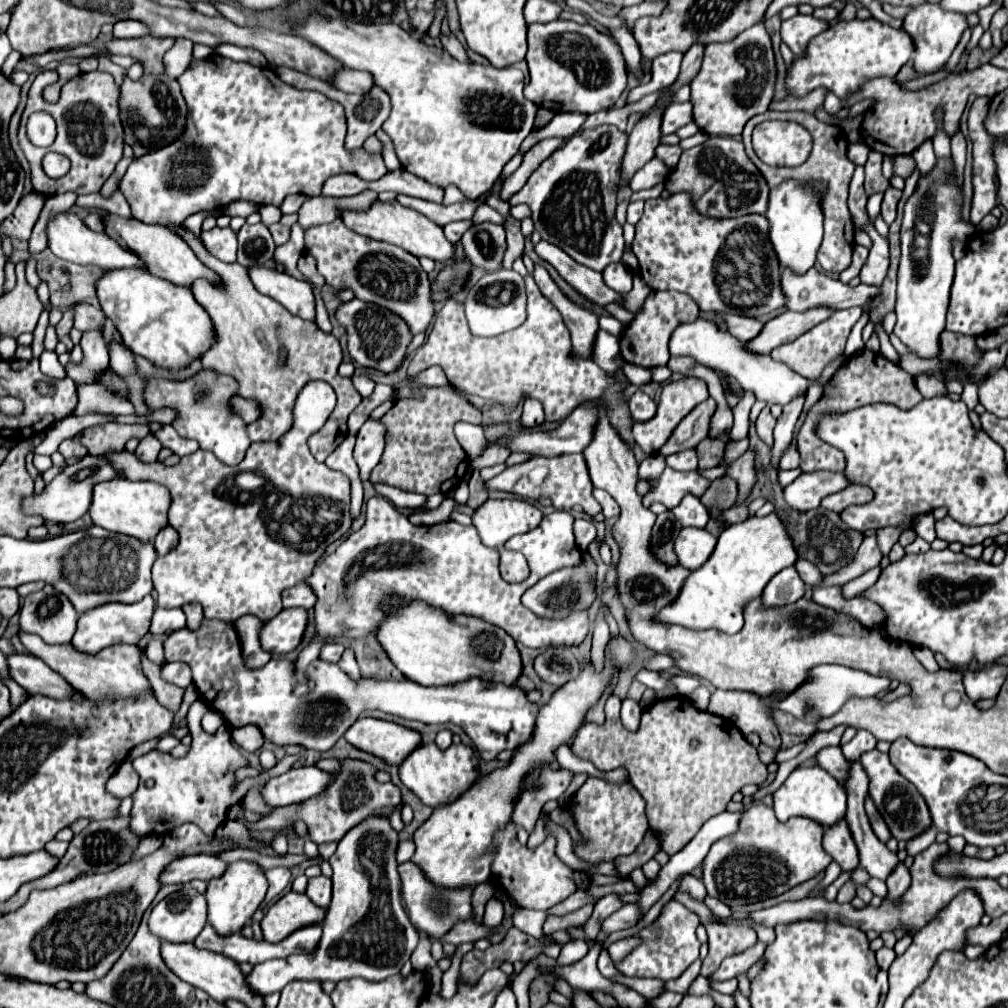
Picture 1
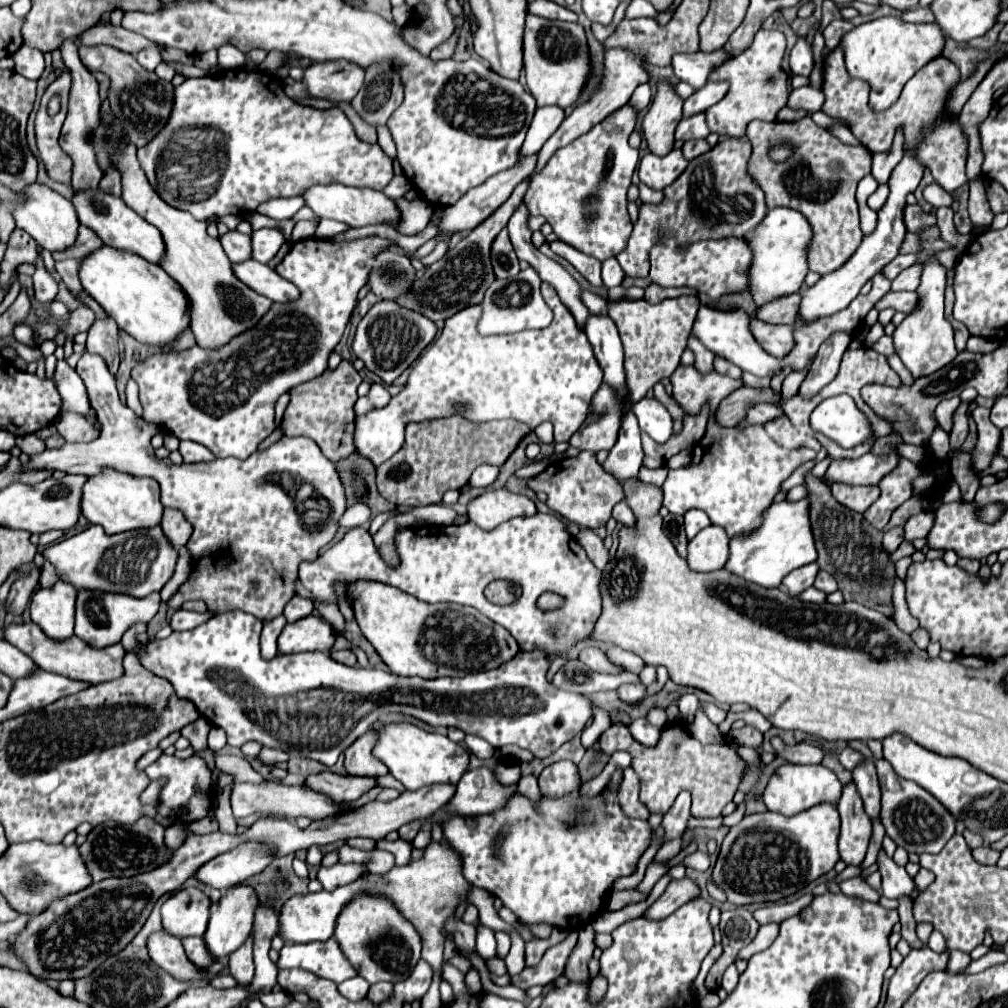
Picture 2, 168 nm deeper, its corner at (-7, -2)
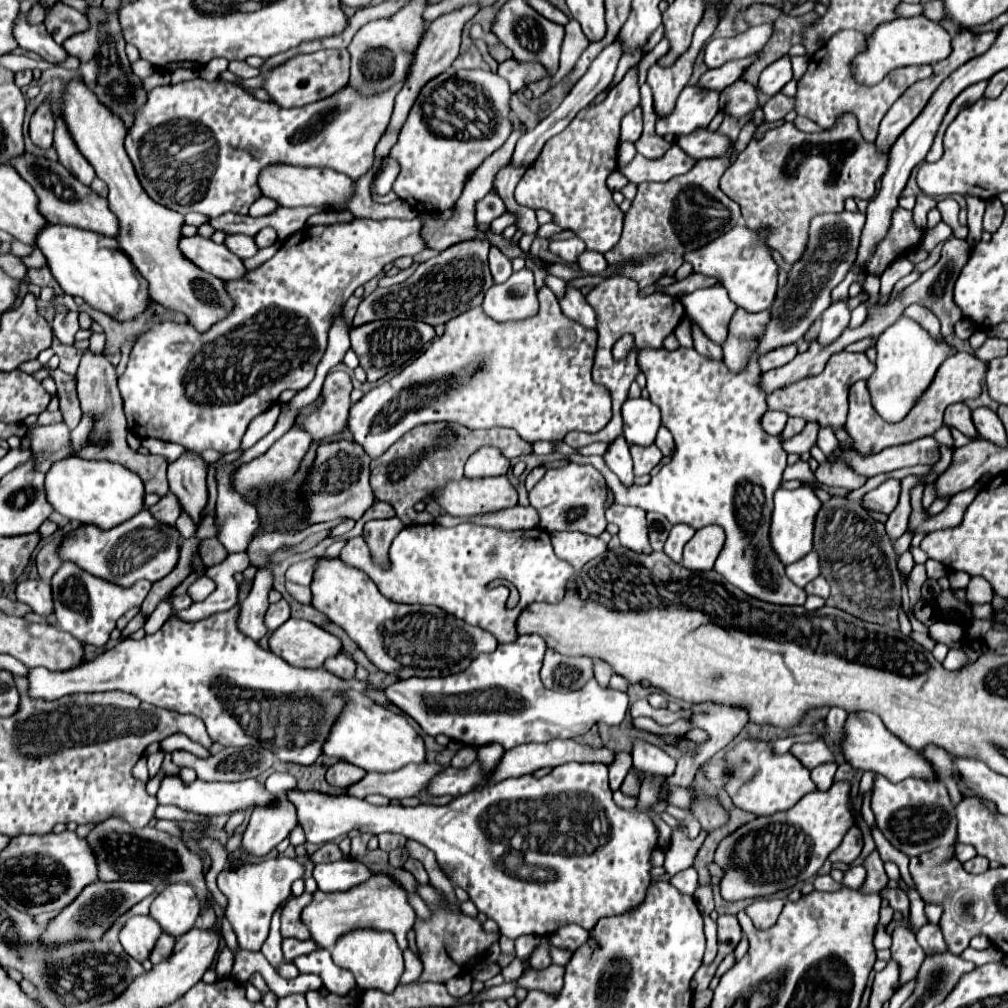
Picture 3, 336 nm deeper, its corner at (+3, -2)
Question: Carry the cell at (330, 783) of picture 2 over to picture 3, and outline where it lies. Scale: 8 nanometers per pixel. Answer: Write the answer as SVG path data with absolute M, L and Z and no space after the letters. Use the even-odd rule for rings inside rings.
M407 764L405 768L389 774L377 774L369 772L361 782L355 782L355 786L347 788L349 796L365 798L369 794L383 794L387 798L407 798L407 796L419 796L419 792L427 786L427 782L441 772L443 768L437 764Z

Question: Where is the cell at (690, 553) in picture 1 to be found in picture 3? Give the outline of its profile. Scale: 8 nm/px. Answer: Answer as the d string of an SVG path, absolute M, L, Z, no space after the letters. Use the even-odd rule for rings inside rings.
M705 526L685 544L681 564L689 570L711 570L725 542L725 532L719 526Z

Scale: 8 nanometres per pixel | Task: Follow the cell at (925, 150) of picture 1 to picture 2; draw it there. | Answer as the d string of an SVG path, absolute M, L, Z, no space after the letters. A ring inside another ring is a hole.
M931 184L923 190L923 196L929 204L933 204L933 208L941 208L941 206L953 206L953 198L939 186L939 184Z

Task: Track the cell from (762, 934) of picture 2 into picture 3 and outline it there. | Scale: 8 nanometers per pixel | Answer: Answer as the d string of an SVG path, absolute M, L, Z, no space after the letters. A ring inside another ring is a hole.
M755 900L751 906L745 908L745 912L751 916L755 928L771 928L777 922L777 916L783 908L785 900Z

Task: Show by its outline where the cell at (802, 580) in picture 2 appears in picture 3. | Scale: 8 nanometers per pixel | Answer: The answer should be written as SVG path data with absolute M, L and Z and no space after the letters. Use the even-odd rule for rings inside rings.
M811 550L805 558L797 560L795 564L787 566L787 578L791 578L791 582L795 582L795 586L803 588L815 576L819 576L819 556L815 550Z

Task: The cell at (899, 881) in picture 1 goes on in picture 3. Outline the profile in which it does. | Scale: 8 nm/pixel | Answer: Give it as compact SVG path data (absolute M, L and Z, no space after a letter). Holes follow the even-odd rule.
M895 928L893 930L893 946L891 946L893 960L901 966L901 984L915 978L919 972L919 966L925 960L923 948L917 944L915 934L907 928Z

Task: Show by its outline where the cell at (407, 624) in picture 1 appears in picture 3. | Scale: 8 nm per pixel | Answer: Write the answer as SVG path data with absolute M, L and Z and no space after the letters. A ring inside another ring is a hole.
M319 558L311 592L313 608L339 624L379 670L397 678L459 674L479 654L491 654L497 650L497 638L491 632L471 626L435 606L391 602L377 590L367 574L339 562L339 558Z

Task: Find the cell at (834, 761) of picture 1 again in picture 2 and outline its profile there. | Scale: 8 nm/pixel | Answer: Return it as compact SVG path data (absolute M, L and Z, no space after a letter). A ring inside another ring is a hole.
M853 782L843 788L837 808L841 814L841 836L839 836L841 860L845 864L859 866L867 854L871 838L871 818L865 814L861 796L857 794Z

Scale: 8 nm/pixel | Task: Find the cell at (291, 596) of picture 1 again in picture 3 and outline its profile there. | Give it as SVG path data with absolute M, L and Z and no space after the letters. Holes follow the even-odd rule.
M279 600L279 602L271 604L267 614L265 614L265 624L267 624L269 632L273 632L281 624L285 624L289 620L289 616L291 616L291 606L289 606L287 600Z

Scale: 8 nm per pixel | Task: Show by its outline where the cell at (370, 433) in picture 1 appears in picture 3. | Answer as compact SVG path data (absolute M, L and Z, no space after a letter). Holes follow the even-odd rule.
M547 286L539 288L537 296L541 304L539 312L523 322L499 324L487 318L479 306L447 322L443 336L431 340L413 362L393 371L390 380L373 388L351 406L349 430L353 440L359 442L359 446L363 446L363 450L375 460L403 434L427 422L457 422L471 430L507 426L515 428L527 442L563 440L571 430L597 432L603 428L607 420L611 420L611 396L603 386L591 380L597 332L569 320ZM443 378L451 378L451 390L443 390L443 394L435 394L435 398L431 398L427 390L431 390L435 382L443 382Z

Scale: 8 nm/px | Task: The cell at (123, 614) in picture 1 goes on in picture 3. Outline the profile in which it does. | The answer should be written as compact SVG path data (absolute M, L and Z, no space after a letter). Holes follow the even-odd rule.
M63 562L59 572L51 580L53 600L55 600L55 616L57 626L63 632L73 634L83 644L105 646L109 634L115 630L115 622L131 608L141 608L143 598L147 598L151 590L151 582L139 580L131 588L121 588L111 582L103 582L101 578L93 578L71 562Z

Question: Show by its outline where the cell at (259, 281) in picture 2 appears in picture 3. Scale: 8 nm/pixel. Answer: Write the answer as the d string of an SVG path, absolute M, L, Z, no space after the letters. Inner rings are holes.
M203 236L181 238L179 248L183 256L189 258L195 266L225 282L231 278L243 278L243 274L247 274L247 268L233 252L229 252L223 244L215 244Z

